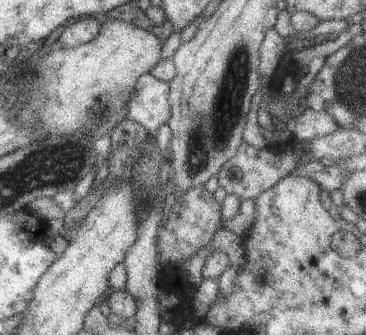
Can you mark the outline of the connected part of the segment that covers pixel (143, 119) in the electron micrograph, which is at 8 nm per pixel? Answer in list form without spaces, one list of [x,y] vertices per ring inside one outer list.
[[[149,73],[140,75],[134,91],[126,103],[125,119],[130,119],[146,129],[150,137],[170,119],[168,91],[170,83],[152,77]]]

